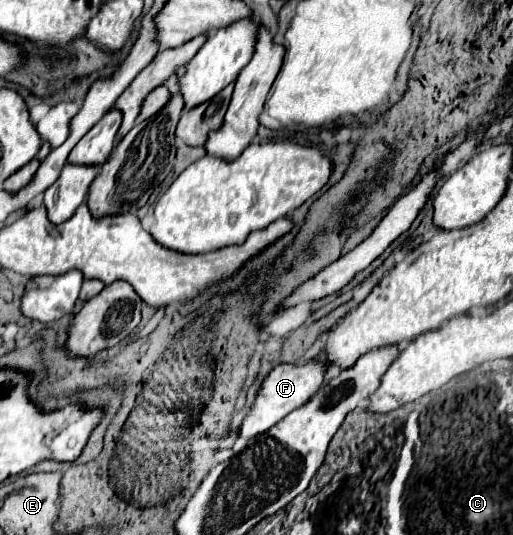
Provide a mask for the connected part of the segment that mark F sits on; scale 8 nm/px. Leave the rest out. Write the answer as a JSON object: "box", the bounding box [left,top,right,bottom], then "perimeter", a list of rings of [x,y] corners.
{"box":[239,361,327,439],"perimeter":[[[307,361],[305,365],[277,365],[261,383],[253,409],[251,413],[243,419],[241,427],[239,427],[239,437],[251,439],[259,433],[265,433],[267,429],[271,429],[273,425],[277,425],[285,415],[289,415],[293,409],[305,405],[305,401],[309,401],[309,397],[313,397],[313,393],[317,393],[317,389],[321,389],[323,379],[327,375],[327,365],[321,361]]]}

